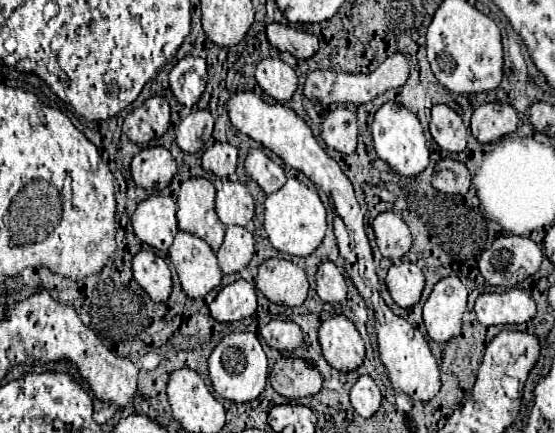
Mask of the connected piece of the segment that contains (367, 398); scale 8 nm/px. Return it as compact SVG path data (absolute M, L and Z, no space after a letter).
M361 375L351 387L351 405L361 417L371 417L381 405L381 391L369 375Z

